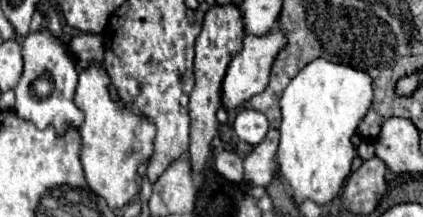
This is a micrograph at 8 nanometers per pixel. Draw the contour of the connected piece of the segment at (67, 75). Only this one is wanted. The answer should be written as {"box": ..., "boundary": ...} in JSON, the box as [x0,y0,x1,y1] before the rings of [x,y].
{"box":[16,28,84,130],"boundary":[[[40,28],[24,38],[22,56],[24,74],[16,86],[16,114],[20,114],[20,118],[28,118],[38,128],[52,124],[56,130],[64,130],[64,122],[72,122],[78,128],[84,122],[84,114],[74,104],[78,72],[66,44],[58,40],[48,28]]]}

